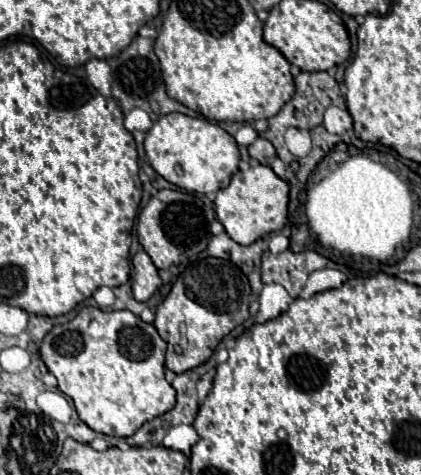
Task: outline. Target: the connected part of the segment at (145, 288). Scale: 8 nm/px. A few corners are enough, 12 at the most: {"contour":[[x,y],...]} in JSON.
{"contour":[[150,256],[132,258],[134,298],[146,302],[162,284]]}

